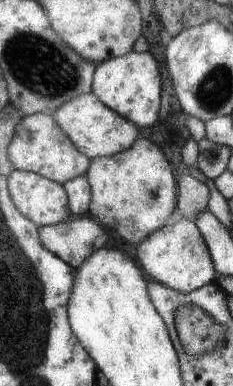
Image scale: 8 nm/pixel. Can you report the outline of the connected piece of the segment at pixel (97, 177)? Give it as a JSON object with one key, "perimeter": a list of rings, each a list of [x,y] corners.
{"perimeter":[[[140,137],[123,152],[93,160],[88,176],[93,187],[90,213],[104,223],[106,230],[116,231],[130,245],[164,227],[177,209],[172,167],[162,149],[149,139]]]}

